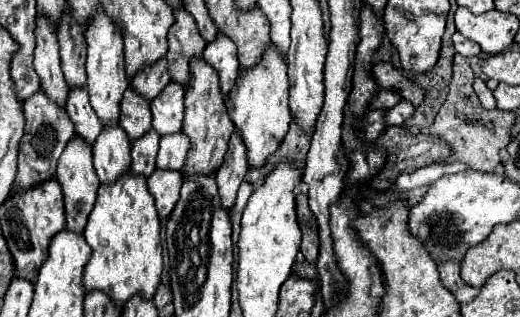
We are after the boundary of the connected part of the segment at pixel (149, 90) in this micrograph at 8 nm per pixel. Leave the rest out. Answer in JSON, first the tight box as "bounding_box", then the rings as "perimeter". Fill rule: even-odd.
{"bounding_box":[132,57,170,99],"perimeter":[[[162,57],[158,65],[150,65],[150,69],[142,69],[142,73],[136,73],[132,77],[132,87],[146,99],[154,99],[168,81],[170,73],[166,73],[166,57]]]}

